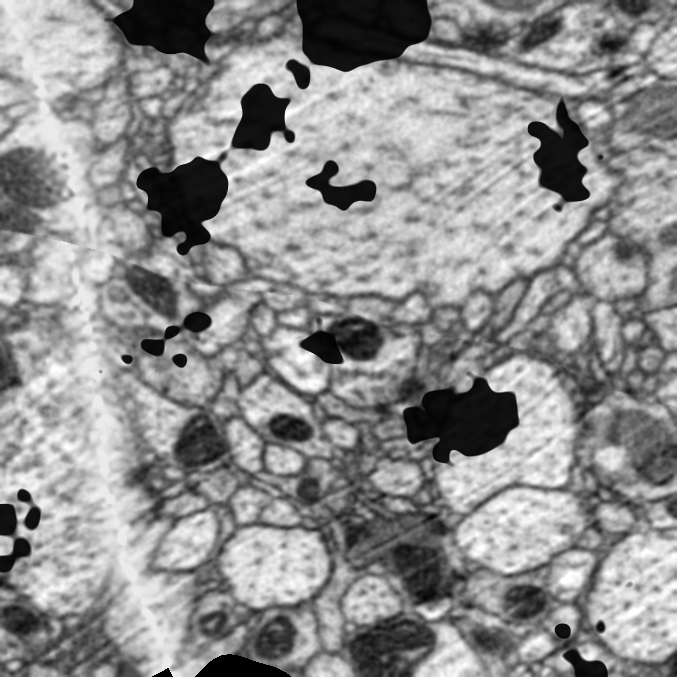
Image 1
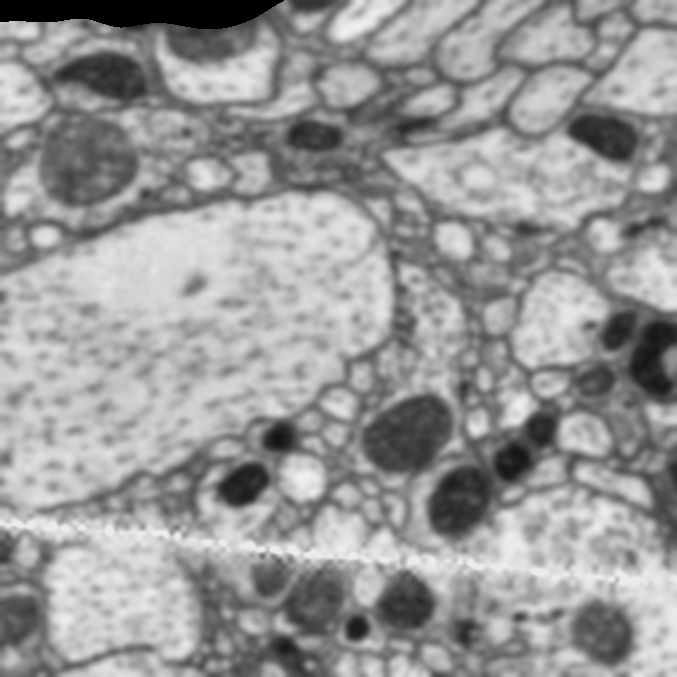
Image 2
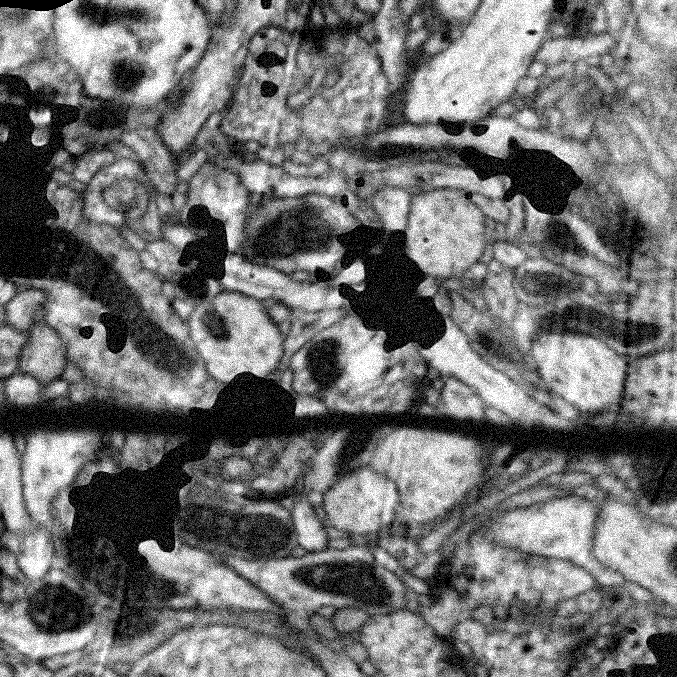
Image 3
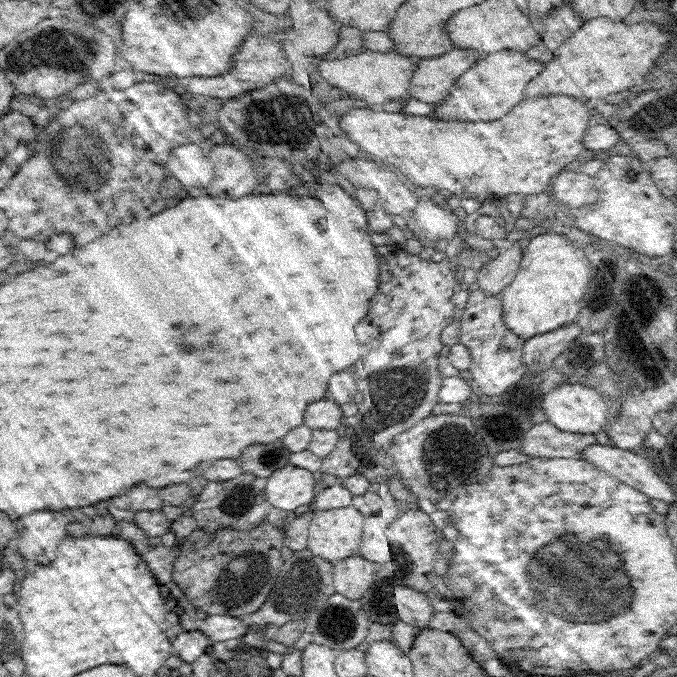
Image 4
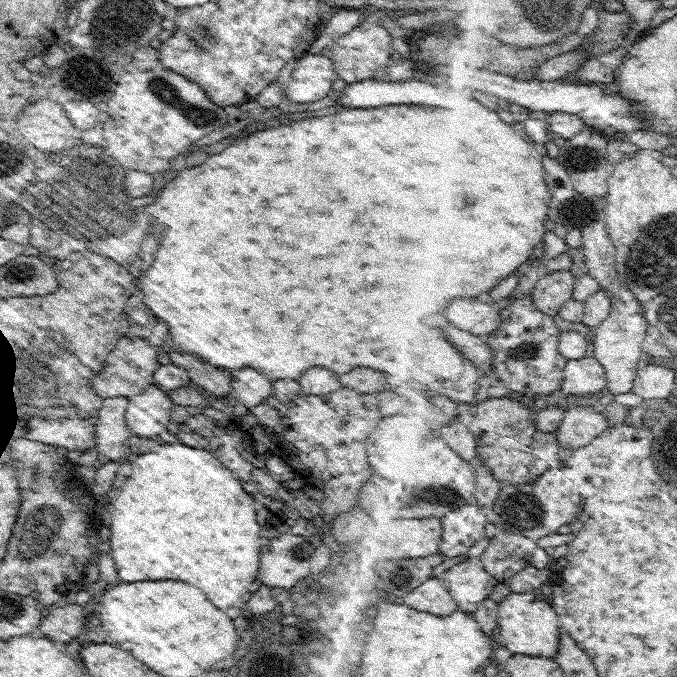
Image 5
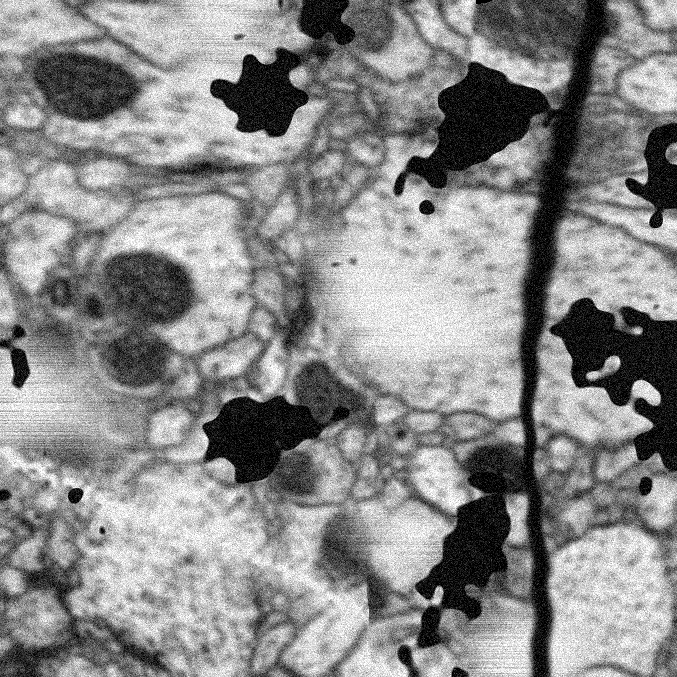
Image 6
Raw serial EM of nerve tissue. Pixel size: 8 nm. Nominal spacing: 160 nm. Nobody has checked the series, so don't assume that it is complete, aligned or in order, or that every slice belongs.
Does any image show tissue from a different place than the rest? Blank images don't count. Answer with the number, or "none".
3

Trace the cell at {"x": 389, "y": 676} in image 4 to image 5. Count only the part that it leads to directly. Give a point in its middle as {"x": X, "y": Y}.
{"x": 527, "y": 626}

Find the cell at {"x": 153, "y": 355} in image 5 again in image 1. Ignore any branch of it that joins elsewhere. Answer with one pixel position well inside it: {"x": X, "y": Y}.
{"x": 612, "y": 269}

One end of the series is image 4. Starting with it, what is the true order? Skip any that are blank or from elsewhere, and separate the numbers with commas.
4, 2, 6, 1, 5

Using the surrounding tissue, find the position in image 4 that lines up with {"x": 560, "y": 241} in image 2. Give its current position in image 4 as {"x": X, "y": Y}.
{"x": 536, "y": 198}

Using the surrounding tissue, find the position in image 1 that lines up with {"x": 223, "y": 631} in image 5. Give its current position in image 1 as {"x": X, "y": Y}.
{"x": 469, "y": 532}

